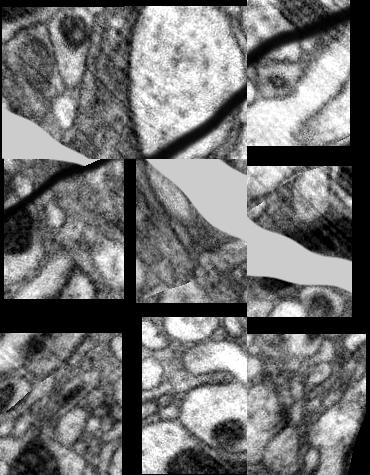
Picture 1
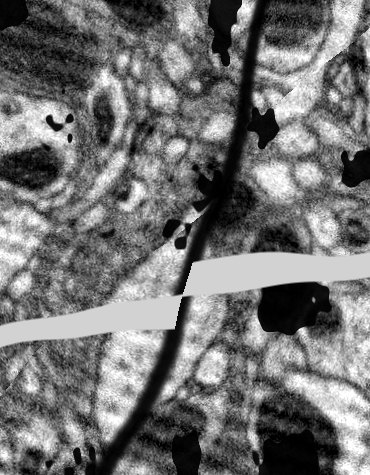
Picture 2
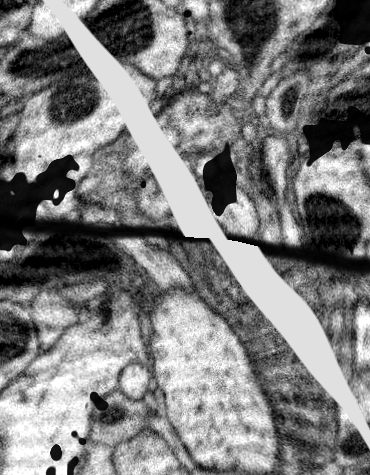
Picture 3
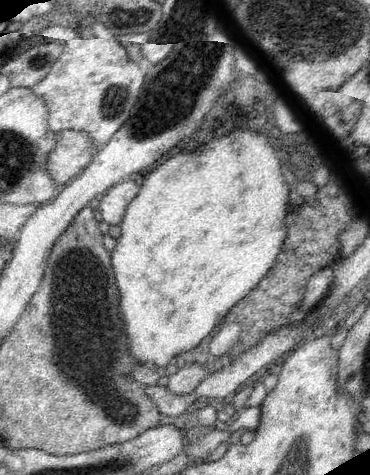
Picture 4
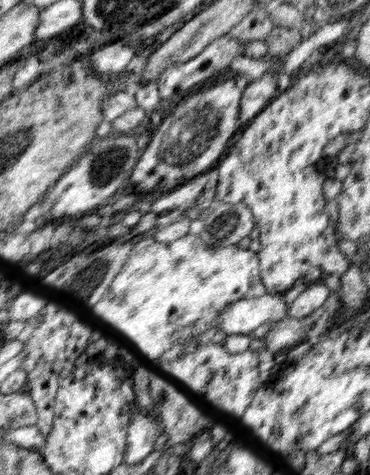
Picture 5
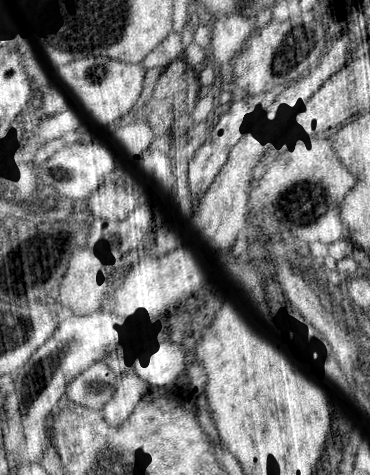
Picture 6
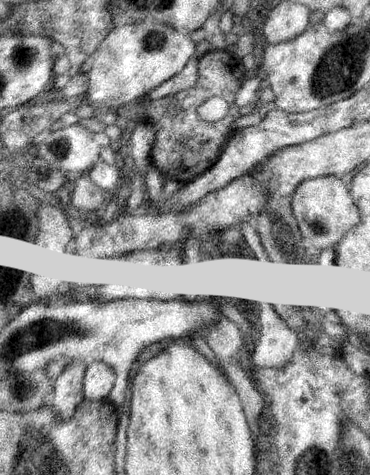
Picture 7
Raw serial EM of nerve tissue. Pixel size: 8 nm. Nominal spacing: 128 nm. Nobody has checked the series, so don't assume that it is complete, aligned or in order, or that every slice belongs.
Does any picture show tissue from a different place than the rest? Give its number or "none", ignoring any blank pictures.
5

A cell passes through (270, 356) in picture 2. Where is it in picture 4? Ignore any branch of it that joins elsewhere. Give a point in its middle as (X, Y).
(74, 152)

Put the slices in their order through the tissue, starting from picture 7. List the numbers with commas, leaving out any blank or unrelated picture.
7, 6, 1, 3, 2, 4

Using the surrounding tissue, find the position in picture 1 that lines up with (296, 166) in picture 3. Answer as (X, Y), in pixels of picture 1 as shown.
(22, 283)

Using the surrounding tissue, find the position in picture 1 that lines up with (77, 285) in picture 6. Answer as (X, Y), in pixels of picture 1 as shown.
(310, 198)

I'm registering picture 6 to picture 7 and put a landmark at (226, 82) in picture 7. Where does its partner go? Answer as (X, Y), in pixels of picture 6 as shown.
(181, 97)

